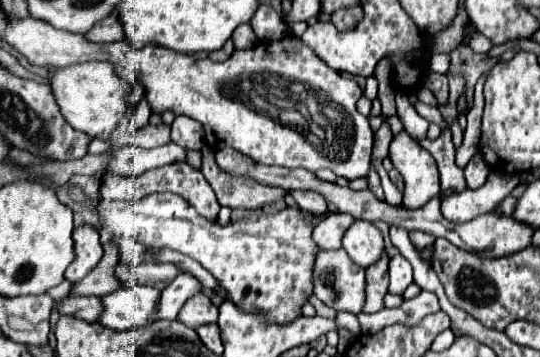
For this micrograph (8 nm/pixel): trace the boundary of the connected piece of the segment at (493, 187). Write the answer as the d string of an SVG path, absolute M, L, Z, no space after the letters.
M490 171L486 183L478 189L466 189L462 193L452 193L442 199L442 215L452 223L468 223L478 215L490 213L512 193L512 189L520 183L516 175L498 175Z

